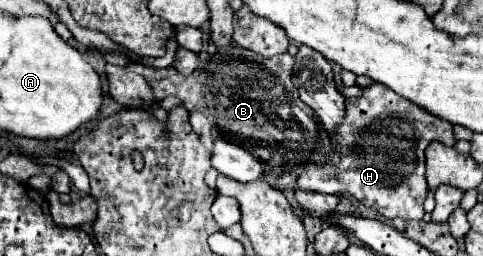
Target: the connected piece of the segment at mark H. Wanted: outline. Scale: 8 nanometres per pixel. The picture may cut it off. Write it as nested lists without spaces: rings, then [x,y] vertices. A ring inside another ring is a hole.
[[[369,85],[361,97],[347,99],[345,123],[335,135],[337,151],[323,165],[305,169],[297,185],[307,191],[341,193],[349,191],[361,203],[387,219],[421,219],[427,197],[425,183],[425,149],[431,141],[453,143],[453,127],[445,119],[431,115],[409,99],[393,93],[385,85]],[[345,165],[349,165],[345,169]]]

